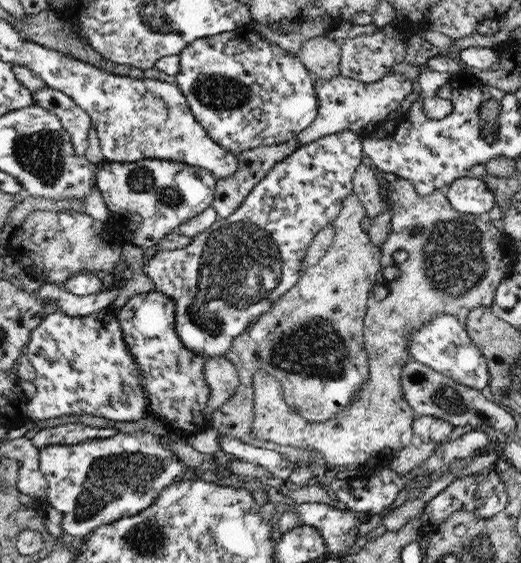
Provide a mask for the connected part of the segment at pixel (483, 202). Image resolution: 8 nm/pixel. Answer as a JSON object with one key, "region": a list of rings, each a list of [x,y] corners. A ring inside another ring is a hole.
{"region":[[[472,176],[451,183],[445,192],[449,203],[463,214],[487,215],[497,203],[494,192],[491,192],[483,179]]]}

